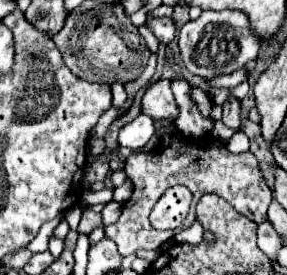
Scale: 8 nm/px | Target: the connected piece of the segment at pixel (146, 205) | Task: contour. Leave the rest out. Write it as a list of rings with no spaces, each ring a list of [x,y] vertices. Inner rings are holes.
[[[171,131],[161,139],[161,149],[155,153],[132,153],[127,157],[127,167],[125,167],[126,176],[135,183],[135,191],[131,199],[123,205],[123,213],[117,219],[117,223],[105,227],[105,237],[111,239],[117,245],[119,255],[129,255],[135,253],[137,249],[159,249],[165,241],[169,241],[176,234],[176,231],[157,231],[149,223],[149,213],[157,199],[163,195],[163,191],[171,185],[185,185],[191,189],[193,200],[186,219],[183,222],[183,229],[192,225],[195,221],[195,208],[199,197],[203,193],[215,193],[229,201],[229,205],[239,211],[241,215],[249,217],[257,225],[267,221],[267,207],[271,203],[271,189],[263,181],[263,175],[259,171],[257,159],[253,153],[241,153],[233,155],[223,147],[217,147],[213,143],[205,143],[203,139],[195,139],[199,143],[187,141],[189,137],[181,137]]]

